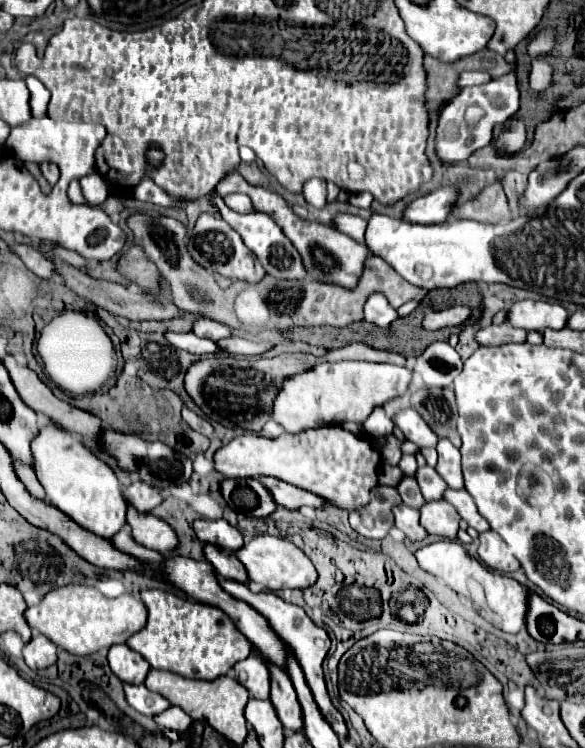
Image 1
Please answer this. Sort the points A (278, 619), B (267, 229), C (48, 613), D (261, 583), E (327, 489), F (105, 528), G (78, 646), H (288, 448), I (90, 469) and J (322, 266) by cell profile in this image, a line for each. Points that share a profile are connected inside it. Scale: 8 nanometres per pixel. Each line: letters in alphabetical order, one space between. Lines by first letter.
A
B
C G
D
E H
F I
J

